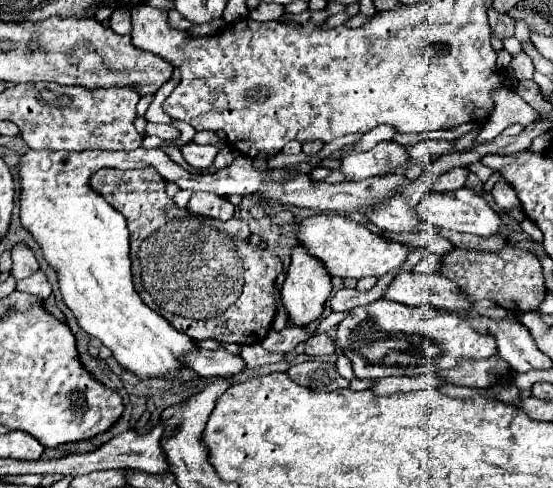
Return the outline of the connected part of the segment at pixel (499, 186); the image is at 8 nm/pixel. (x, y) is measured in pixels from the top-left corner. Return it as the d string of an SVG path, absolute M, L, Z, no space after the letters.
M499 180L493 188L493 200L499 208L511 208L511 206L519 206L519 198L515 196L515 190L511 188L511 184L507 184L505 180Z

